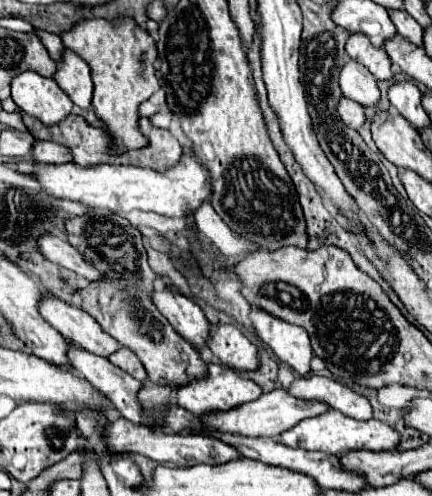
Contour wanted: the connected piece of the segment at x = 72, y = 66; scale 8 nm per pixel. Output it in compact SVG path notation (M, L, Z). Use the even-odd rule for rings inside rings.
M64 48L64 54L58 62L58 70L54 74L54 80L58 86L70 96L70 100L80 108L90 108L92 100L92 78L88 64L68 48Z

